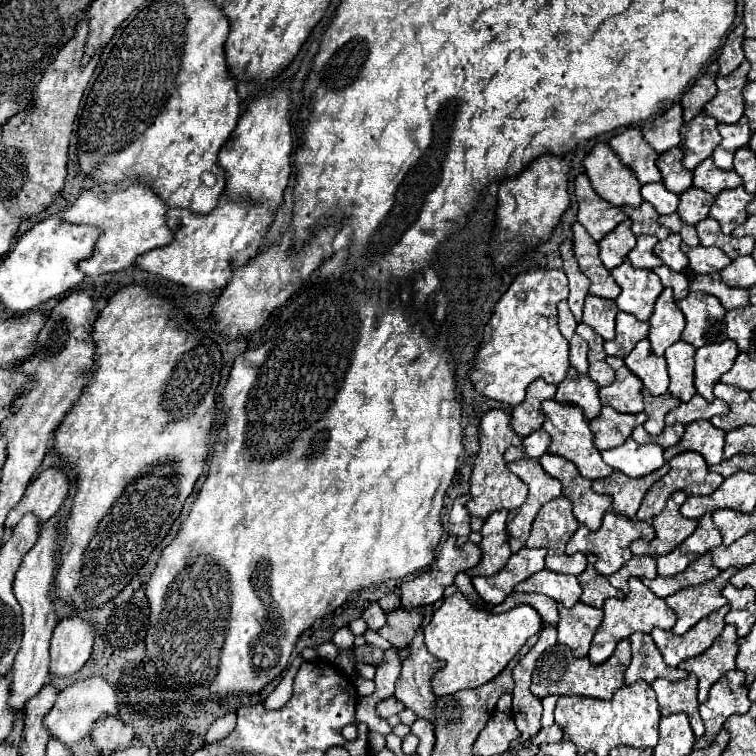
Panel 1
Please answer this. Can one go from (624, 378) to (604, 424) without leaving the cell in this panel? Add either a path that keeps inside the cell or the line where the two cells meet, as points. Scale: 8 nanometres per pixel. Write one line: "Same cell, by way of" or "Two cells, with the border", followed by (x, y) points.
Two cells, with the border (602, 406), (612, 407), (615, 411), (619, 411), (619, 413), (622, 414), (636, 415)

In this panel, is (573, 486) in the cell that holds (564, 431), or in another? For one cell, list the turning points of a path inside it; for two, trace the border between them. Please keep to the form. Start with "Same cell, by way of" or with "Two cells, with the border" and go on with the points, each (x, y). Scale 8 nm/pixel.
Two cells, with the border (548, 452), (574, 463), (579, 473), (585, 479), (590, 479), (592, 482)

